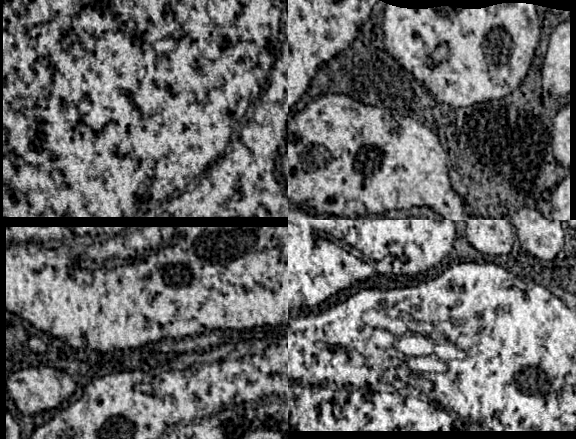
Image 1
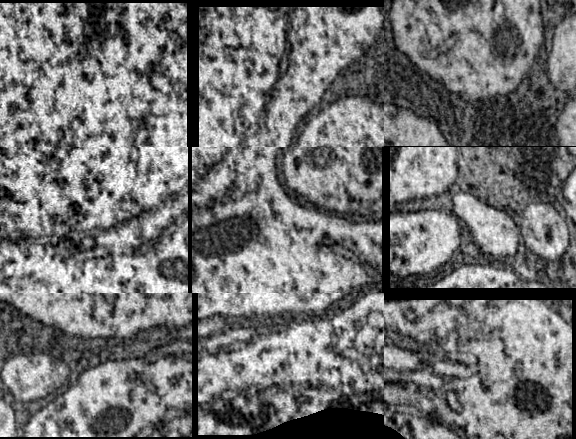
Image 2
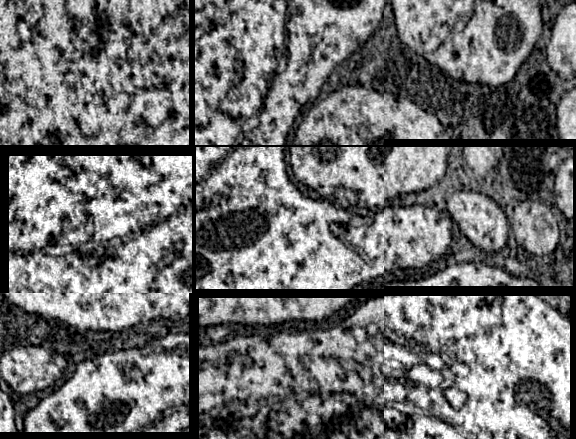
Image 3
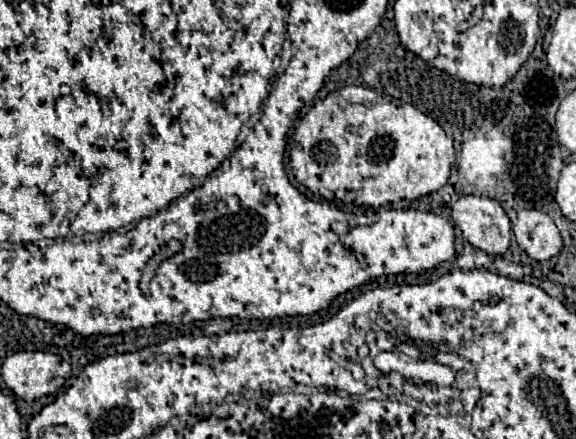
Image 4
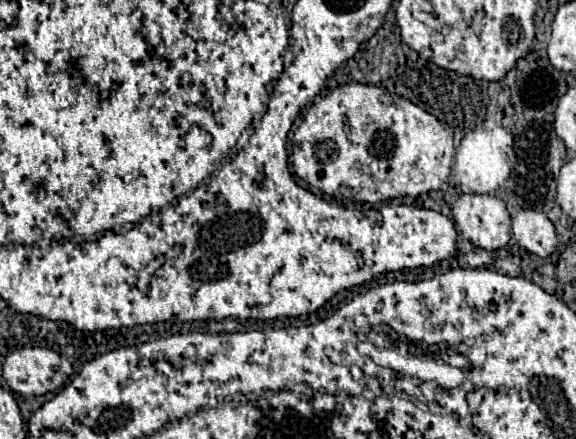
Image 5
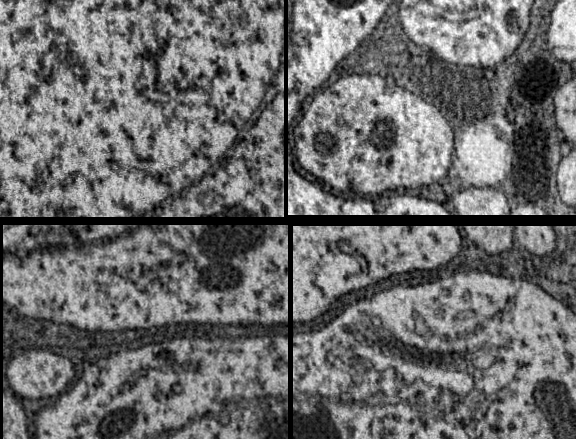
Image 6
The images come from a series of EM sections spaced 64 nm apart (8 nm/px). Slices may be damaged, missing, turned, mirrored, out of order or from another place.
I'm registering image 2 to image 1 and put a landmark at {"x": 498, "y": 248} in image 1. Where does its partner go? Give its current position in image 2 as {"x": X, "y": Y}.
{"x": 504, "y": 252}

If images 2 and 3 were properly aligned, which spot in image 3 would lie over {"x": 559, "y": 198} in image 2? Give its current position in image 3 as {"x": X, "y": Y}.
{"x": 551, "y": 195}

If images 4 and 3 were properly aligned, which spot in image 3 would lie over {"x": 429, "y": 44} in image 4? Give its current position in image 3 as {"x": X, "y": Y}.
{"x": 428, "y": 36}

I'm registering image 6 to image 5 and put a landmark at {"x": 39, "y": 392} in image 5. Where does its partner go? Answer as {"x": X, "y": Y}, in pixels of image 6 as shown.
{"x": 42, "y": 397}

